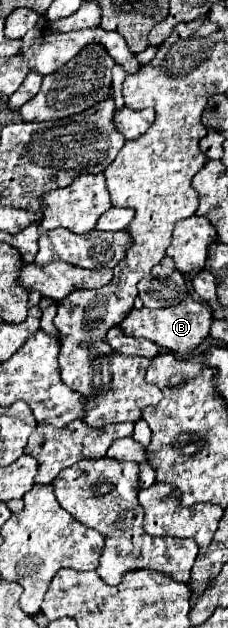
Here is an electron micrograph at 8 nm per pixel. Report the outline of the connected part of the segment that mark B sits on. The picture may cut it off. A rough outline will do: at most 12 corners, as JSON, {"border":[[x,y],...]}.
{"border":[[207,305],[133,309],[125,335],[193,357],[211,329]]}

